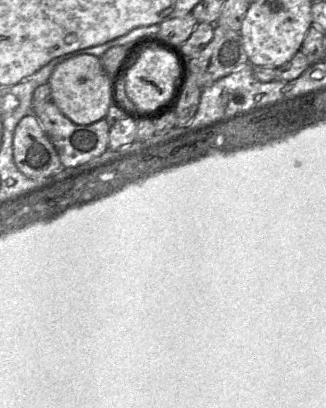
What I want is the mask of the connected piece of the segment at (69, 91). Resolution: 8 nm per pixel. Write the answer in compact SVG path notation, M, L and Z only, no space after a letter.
M81 54L58 64L49 80L51 100L74 124L89 125L107 115L111 104L111 86L100 58Z

